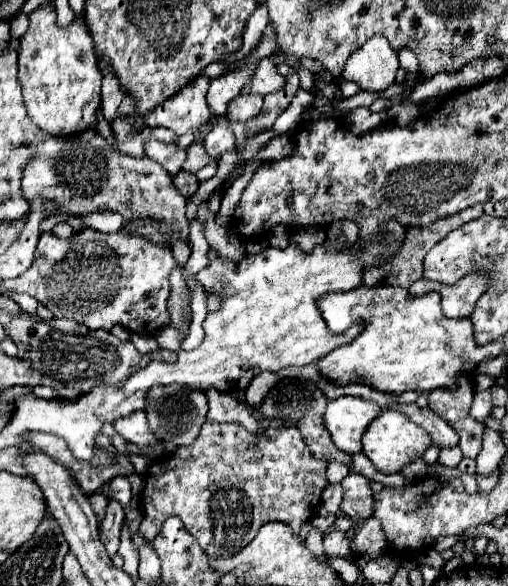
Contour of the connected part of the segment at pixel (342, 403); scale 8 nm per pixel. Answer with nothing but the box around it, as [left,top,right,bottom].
[325,396,381,454]

